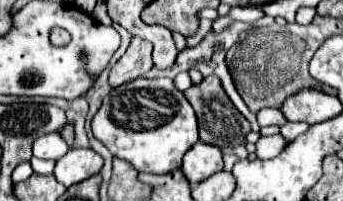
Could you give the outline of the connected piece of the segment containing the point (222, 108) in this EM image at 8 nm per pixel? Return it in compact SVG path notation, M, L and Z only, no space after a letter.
M214 75L202 79L202 83L198 85L192 85L188 91L184 91L184 95L196 111L200 125L200 141L216 145L220 149L246 143L246 135L250 133L250 123L240 115L240 111L236 111L236 107L232 105L228 95L224 95L224 89L220 87L220 81Z

